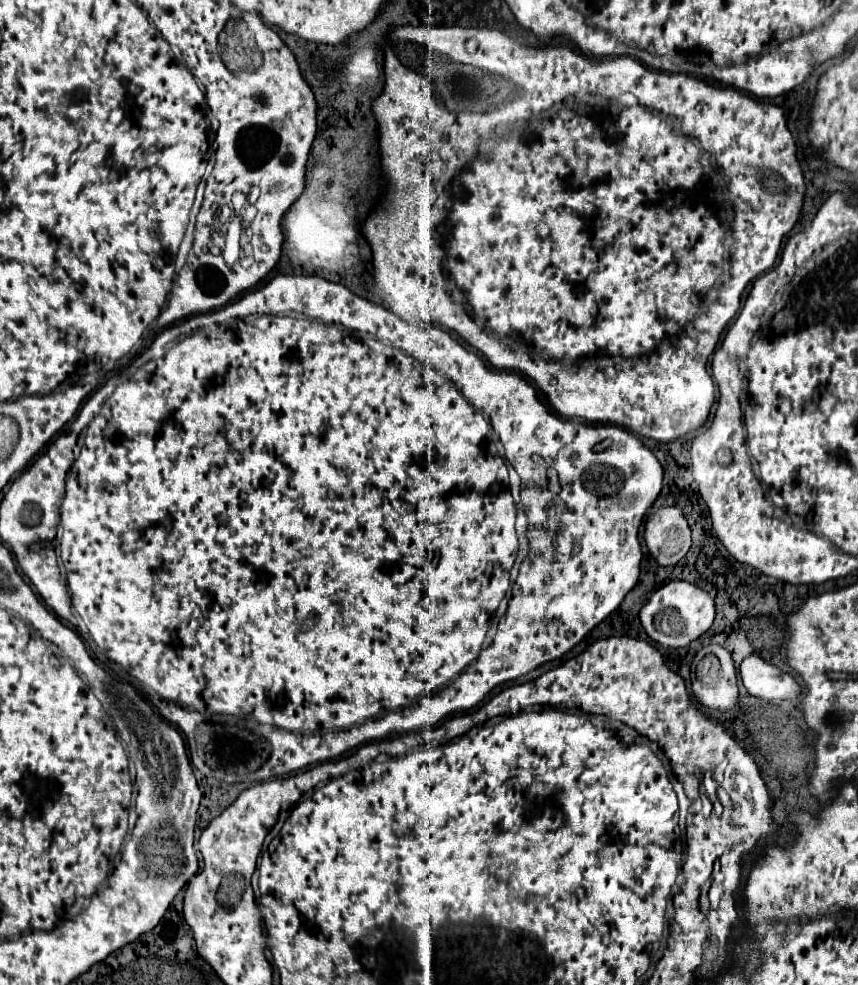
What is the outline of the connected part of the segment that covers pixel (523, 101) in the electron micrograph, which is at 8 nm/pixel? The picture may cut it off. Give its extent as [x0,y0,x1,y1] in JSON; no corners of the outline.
[361,25,805,443]

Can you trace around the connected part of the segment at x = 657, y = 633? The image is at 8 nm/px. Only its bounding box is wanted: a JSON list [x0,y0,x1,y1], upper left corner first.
[639,581,715,647]

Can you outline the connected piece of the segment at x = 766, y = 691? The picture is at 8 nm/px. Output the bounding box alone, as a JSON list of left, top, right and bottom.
[739,655,801,699]

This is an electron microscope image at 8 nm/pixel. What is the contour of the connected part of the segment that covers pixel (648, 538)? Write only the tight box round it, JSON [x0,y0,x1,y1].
[645,507,691,567]

